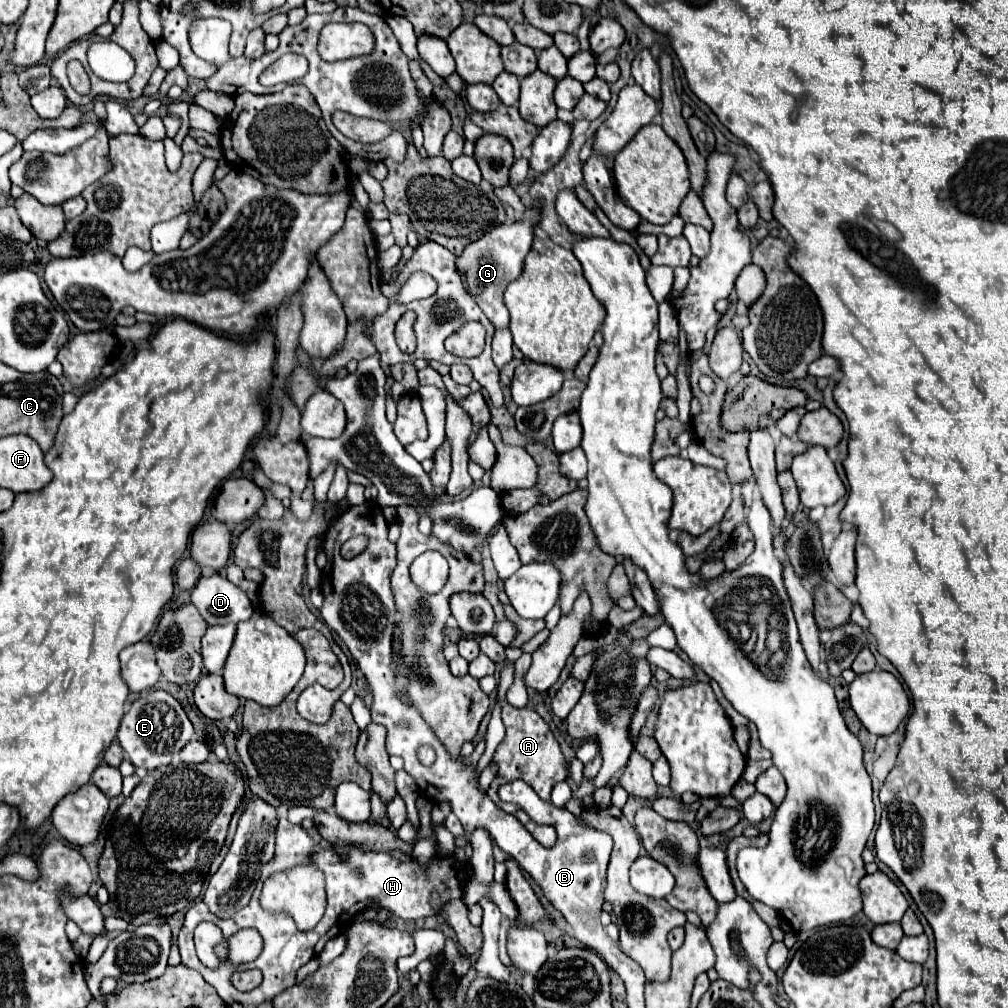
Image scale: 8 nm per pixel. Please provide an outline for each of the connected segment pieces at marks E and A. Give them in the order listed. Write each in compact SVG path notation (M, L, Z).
M155 691L153 695L139 697L131 703L131 709L121 719L117 739L135 767L157 769L169 765L173 753L181 751L181 747L189 743L193 733L195 733L193 725L185 715L183 707L179 705L179 701L165 691Z
M503 703L501 709L503 709L501 713L503 713L503 723L505 723L505 727L507 727L507 735L505 735L505 739L497 745L497 749L495 749L495 753L493 753L491 763L497 765L497 775L495 775L495 779L493 779L487 795L493 799L493 803L495 803L497 807L501 807L503 811L515 815L543 847L553 847L553 845L557 843L557 831L555 831L555 827L553 827L553 825L543 825L543 827L541 827L541 825L533 823L525 813L521 813L521 811L517 809L517 805L503 803L503 801L497 797L497 785L503 785L503 783L509 783L509 781L515 781L515 779L523 779L523 781L527 781L531 787L537 789L537 793L539 793L539 797L541 797L543 801L551 801L551 789L553 789L553 785L559 783L559 781L565 781L565 777L567 777L567 773L569 773L569 771L567 771L567 761L565 761L565 757L563 757L563 753L561 753L561 749L559 749L559 743L555 741L549 725L537 715L535 709L529 709L529 707L517 709L517 707L513 707L513 705L509 705L509 703Z

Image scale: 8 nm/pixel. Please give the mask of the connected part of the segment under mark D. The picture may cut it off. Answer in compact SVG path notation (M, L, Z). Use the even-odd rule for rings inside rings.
M221 573L203 575L191 591L191 603L209 625L247 621L255 611L247 593Z

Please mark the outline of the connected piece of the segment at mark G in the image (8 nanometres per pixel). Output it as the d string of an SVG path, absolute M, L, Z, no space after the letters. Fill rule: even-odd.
M529 207L523 215L523 221L519 219L517 223L511 223L511 225L503 223L503 225L493 227L485 237L471 243L463 251L463 255L457 257L457 267L465 279L467 291L477 299L477 305L483 307L483 313L491 319L491 323L497 329L509 327L507 307L503 305L503 291L523 271L523 263L525 263L525 257L527 257L527 253L531 249L531 241L533 241L533 225L537 221L539 221L537 207Z

